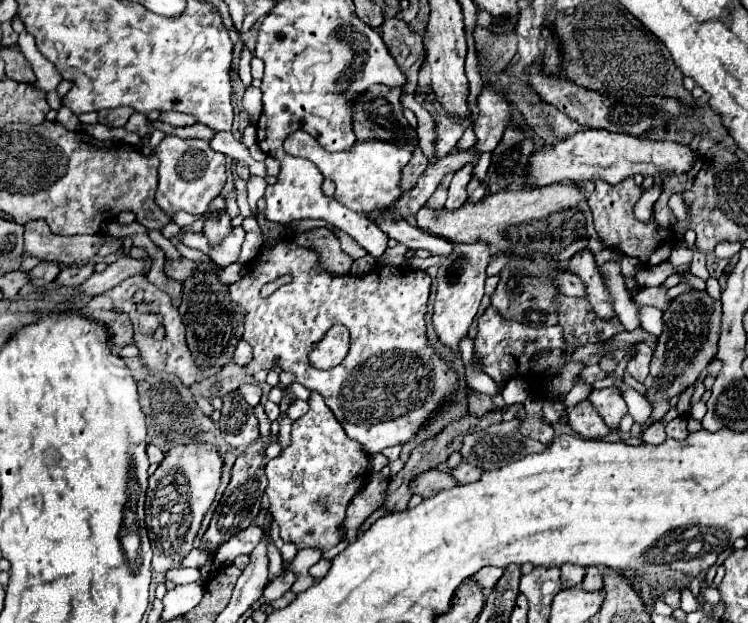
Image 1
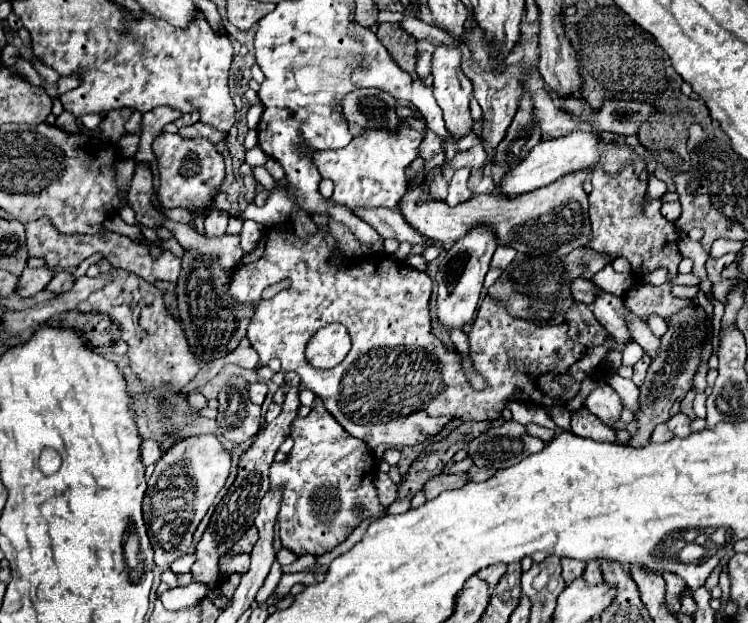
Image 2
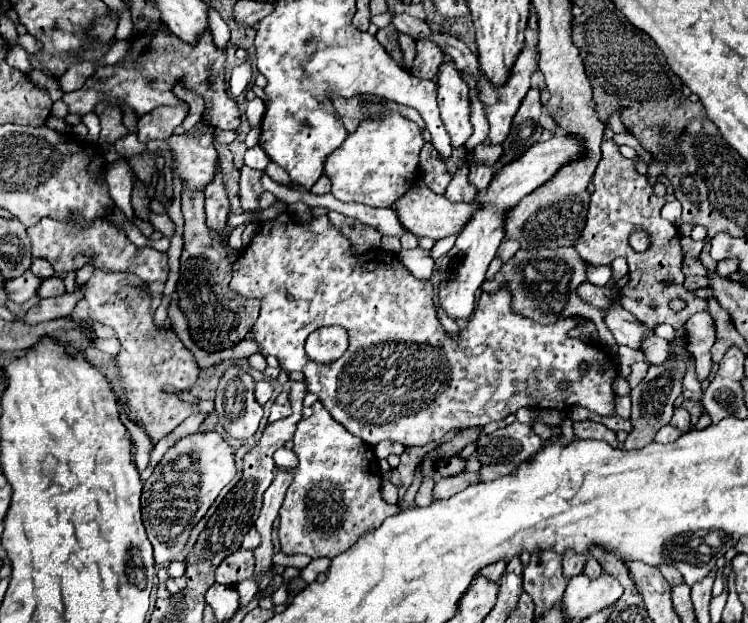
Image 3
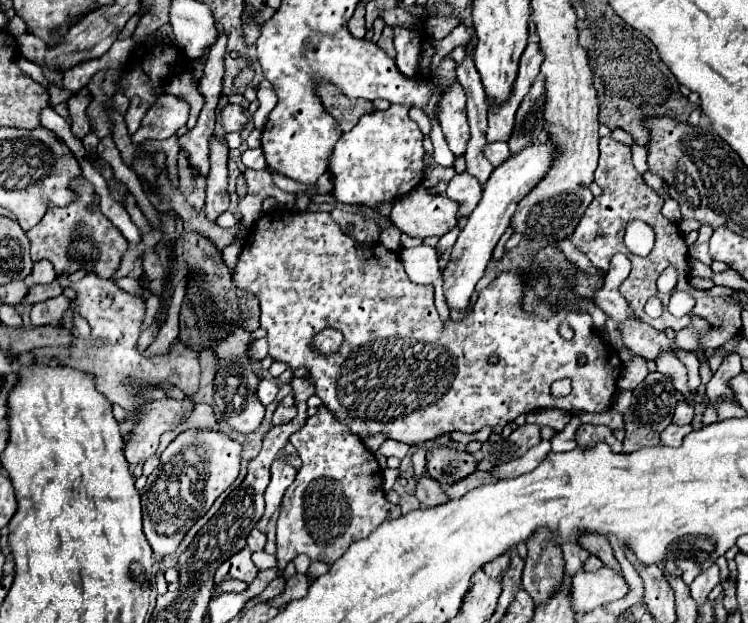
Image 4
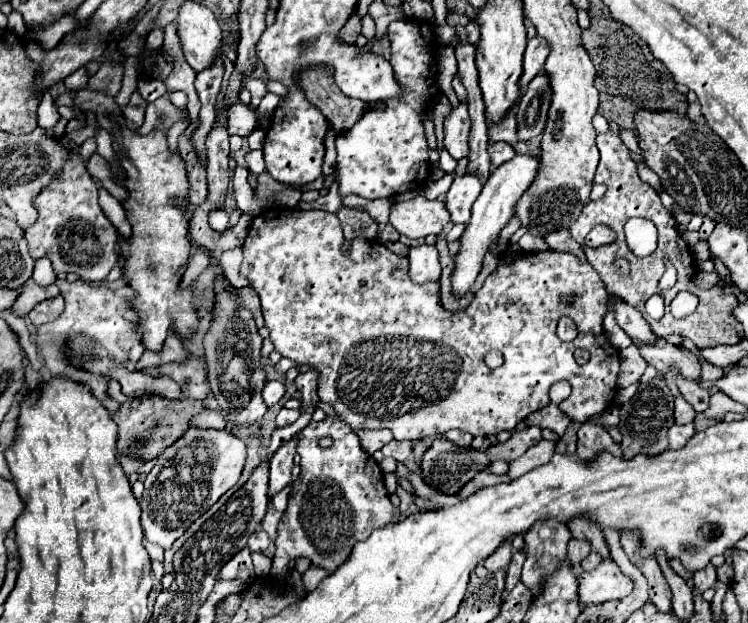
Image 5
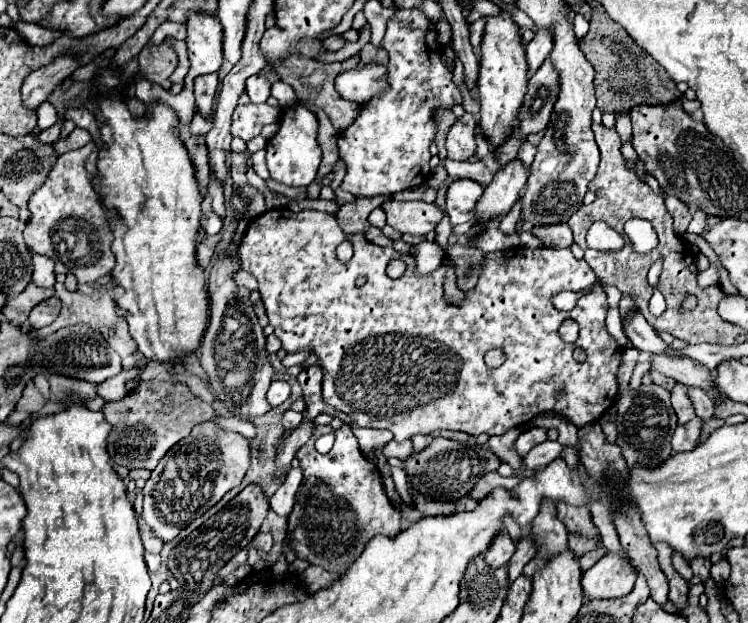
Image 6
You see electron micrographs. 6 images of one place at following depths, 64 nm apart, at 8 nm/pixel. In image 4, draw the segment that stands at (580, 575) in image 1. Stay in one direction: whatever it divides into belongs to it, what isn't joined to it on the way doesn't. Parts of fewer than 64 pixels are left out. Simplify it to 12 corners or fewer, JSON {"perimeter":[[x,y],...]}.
{"perimeter":[[564,544],[564,574],[582,570],[588,552],[580,544]]}

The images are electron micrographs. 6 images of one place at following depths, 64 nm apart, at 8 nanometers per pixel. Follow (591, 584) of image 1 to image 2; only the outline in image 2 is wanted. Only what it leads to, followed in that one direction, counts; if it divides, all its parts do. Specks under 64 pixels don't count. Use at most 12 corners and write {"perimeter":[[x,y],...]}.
{"perimeter":[[588,562],[584,578],[592,586],[602,580],[600,564]]}

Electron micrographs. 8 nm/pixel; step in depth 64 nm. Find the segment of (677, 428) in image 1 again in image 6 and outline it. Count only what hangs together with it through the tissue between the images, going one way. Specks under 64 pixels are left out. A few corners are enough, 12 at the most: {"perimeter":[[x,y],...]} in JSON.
{"perimeter":[[676,384],[672,406],[678,424],[686,424],[696,416],[686,386]]}

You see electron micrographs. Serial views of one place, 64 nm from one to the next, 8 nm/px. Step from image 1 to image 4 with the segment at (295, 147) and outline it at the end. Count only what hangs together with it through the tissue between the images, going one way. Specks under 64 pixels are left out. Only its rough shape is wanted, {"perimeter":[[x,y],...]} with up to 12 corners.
{"perimeter":[[408,106],[364,114],[328,164],[336,200],[364,206],[422,182]]}

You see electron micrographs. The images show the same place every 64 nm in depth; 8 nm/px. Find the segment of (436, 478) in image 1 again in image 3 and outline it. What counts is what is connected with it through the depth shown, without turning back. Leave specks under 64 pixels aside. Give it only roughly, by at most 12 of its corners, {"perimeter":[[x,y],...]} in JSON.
{"perimeter":[[476,472],[446,476],[434,484],[434,498],[448,498],[476,482]]}

